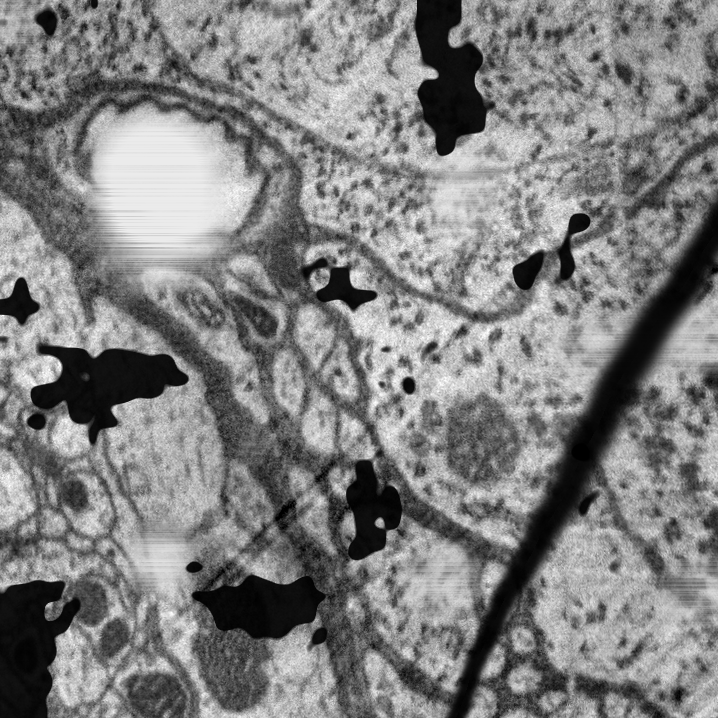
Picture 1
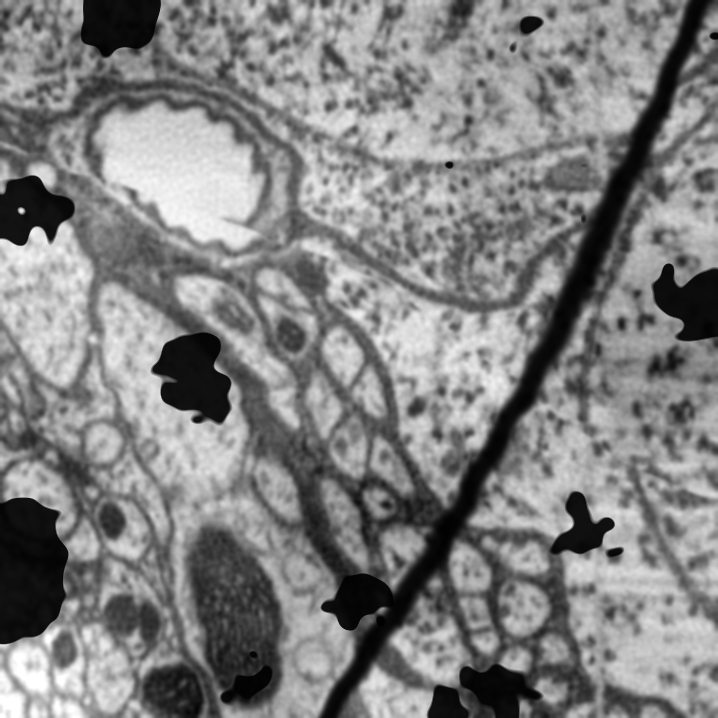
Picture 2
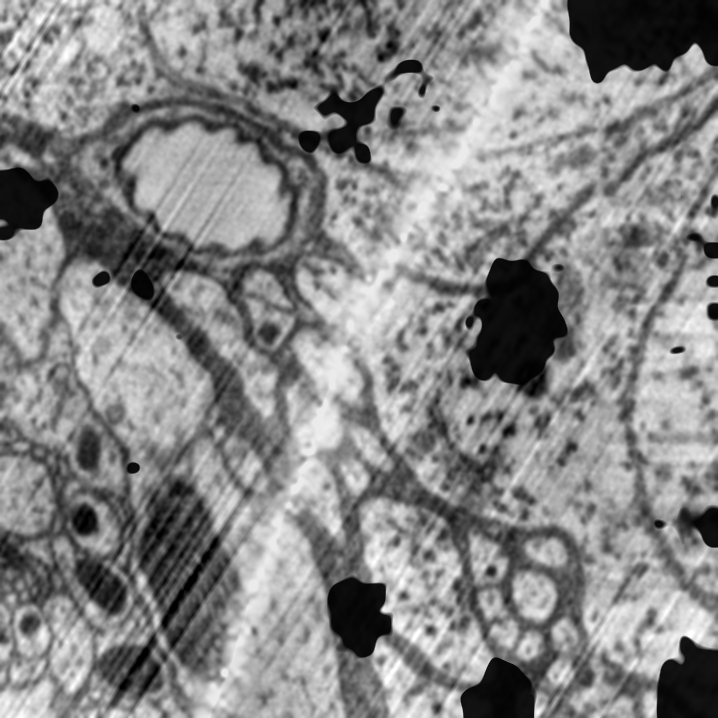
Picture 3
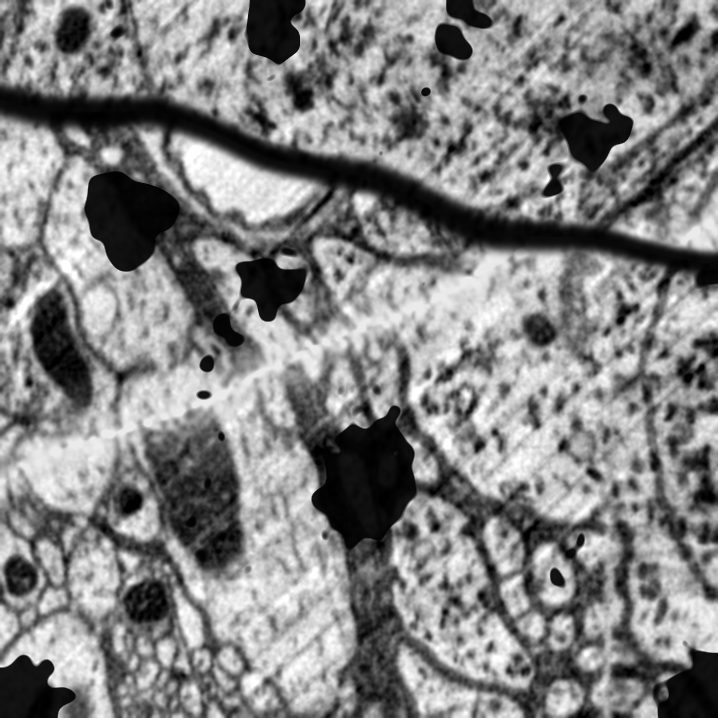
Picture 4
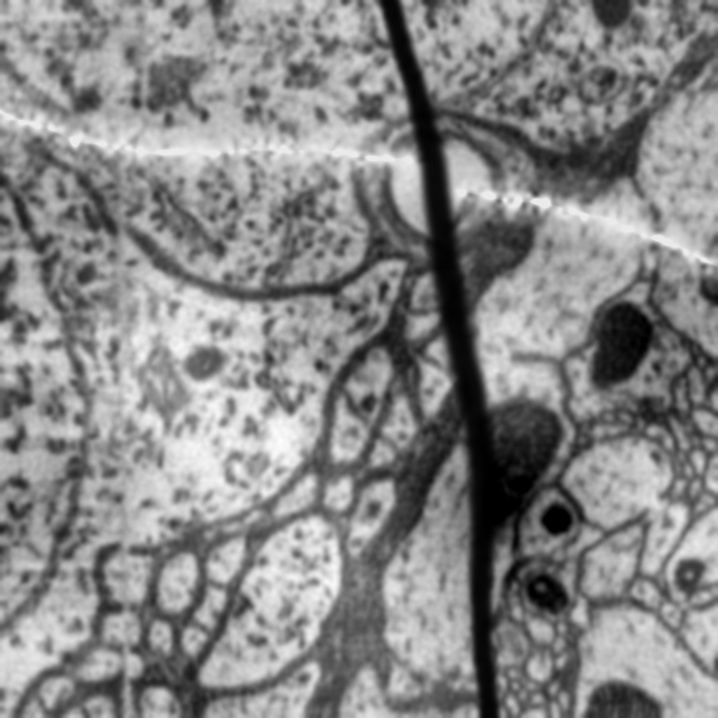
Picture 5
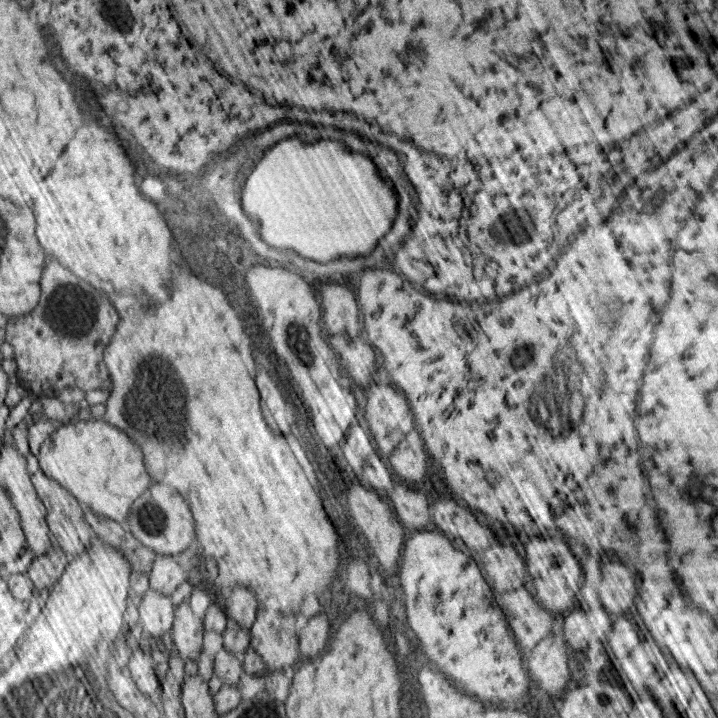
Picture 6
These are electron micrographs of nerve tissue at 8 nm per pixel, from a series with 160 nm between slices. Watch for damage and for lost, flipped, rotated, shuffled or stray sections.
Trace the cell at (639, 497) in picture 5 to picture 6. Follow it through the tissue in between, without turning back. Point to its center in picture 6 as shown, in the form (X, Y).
(102, 468)

